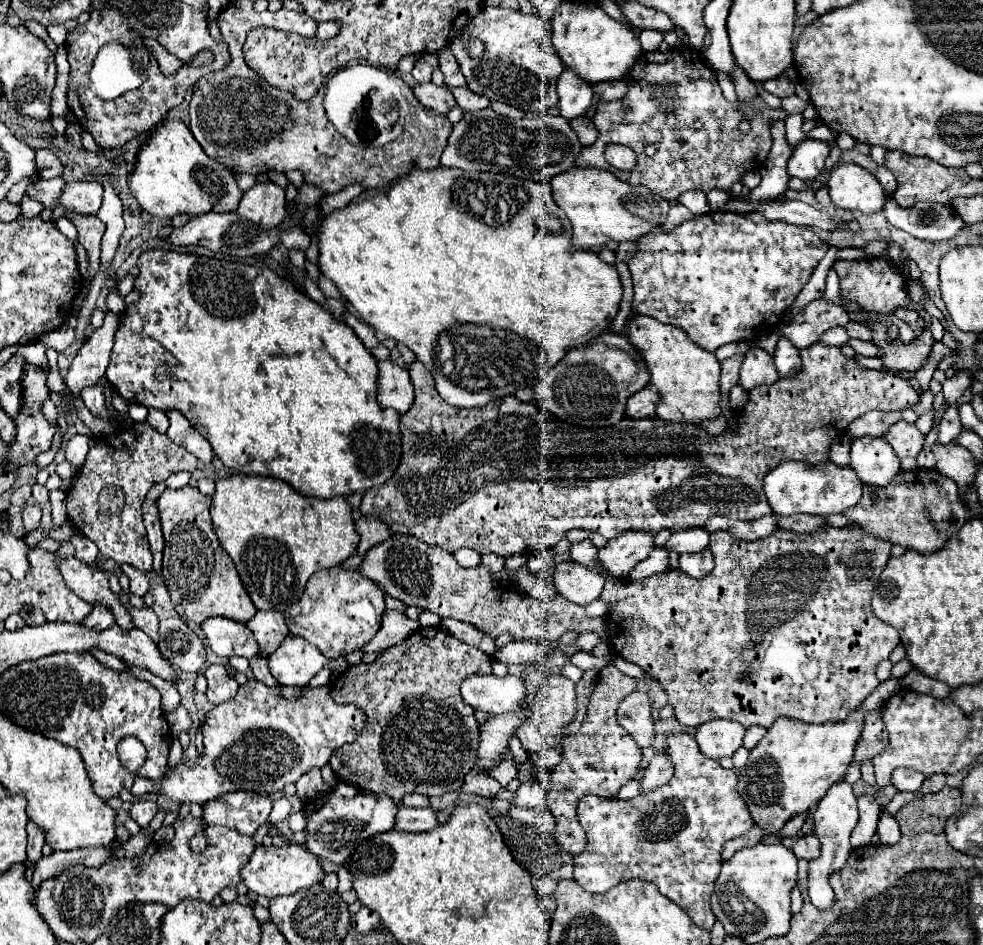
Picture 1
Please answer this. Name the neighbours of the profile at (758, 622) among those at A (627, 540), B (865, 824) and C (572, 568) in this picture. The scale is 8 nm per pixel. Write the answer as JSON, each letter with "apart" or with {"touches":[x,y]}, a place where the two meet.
{"A":{"touches":[606,569]},"B":"apart","C":{"touches":[594,572]}}

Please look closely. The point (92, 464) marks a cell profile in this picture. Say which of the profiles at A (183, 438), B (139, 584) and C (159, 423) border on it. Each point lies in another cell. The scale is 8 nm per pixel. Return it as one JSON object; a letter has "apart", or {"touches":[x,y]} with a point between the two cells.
{"A":{"touches":[181,446]},"B":{"touches":[136,569]},"C":{"touches":[153,428]}}

